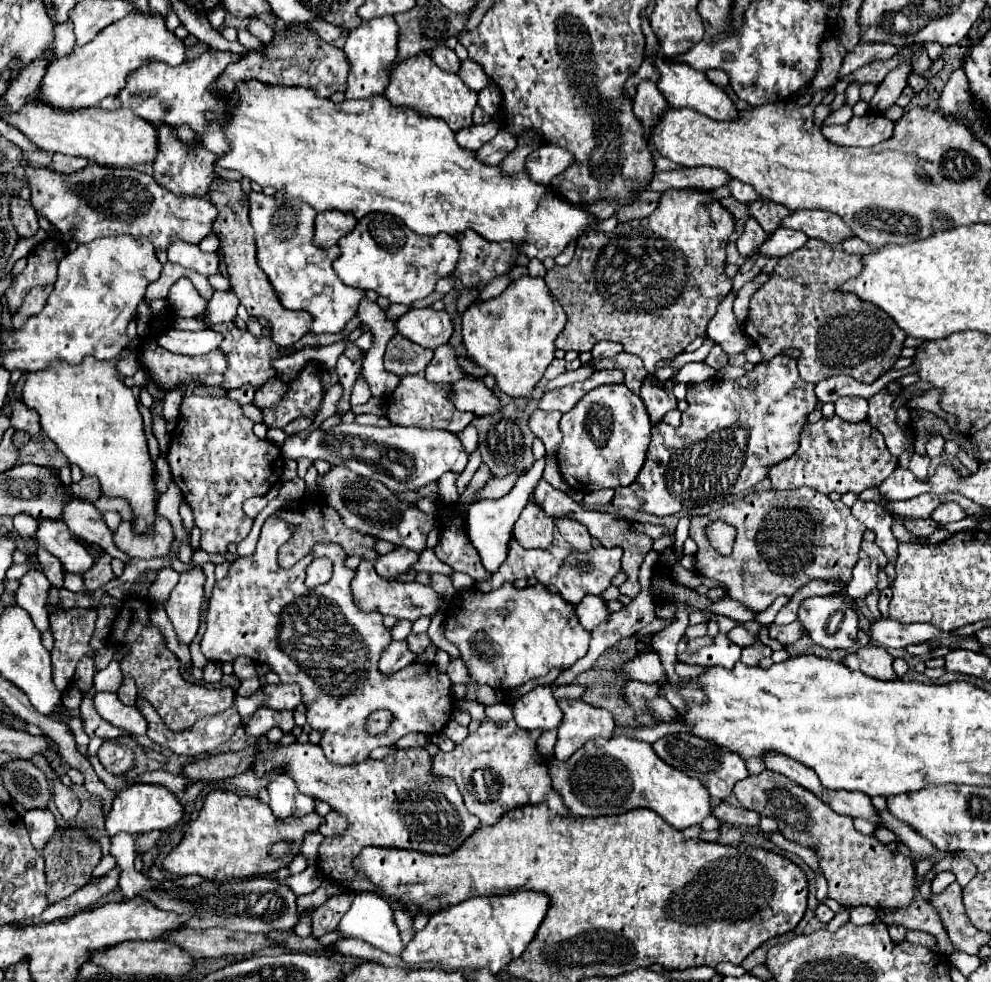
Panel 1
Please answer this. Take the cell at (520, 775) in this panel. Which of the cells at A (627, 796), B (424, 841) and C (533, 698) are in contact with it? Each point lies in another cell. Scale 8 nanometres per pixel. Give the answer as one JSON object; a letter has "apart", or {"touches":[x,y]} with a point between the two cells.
{"A":{"touches":[554,788]},"B":{"touches":[457,788]},"C":{"touches":[525,728]}}

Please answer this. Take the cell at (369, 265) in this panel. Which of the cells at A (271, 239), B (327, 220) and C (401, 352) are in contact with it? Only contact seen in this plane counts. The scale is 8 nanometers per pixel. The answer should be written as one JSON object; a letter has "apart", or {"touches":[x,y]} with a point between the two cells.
{"A":{"touches":[338,276]},"B":{"touches":[348,232]},"C":"apart"}

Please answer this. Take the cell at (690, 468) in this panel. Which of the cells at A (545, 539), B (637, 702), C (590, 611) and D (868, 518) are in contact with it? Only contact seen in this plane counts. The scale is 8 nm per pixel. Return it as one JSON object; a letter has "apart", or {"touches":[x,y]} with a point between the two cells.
{"A":"apart","B":"apart","C":"apart","D":"apart"}

